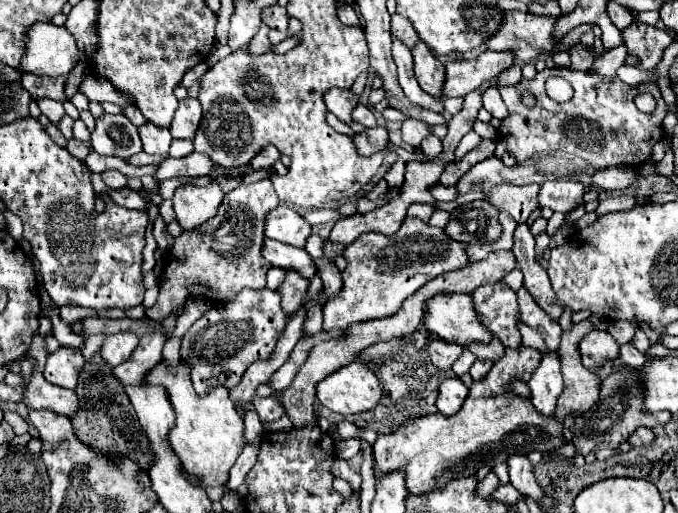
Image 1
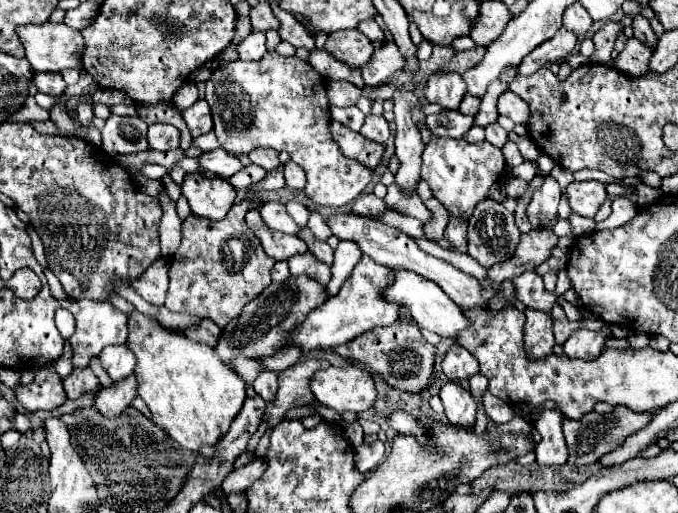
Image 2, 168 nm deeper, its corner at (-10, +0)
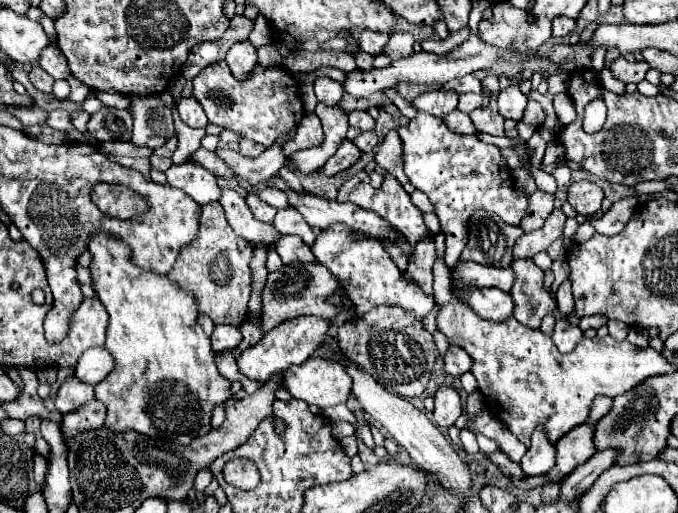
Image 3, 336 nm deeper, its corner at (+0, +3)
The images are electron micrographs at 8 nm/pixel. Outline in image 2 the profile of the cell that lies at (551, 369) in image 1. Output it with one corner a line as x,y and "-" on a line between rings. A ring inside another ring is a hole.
559,408
543,412
535,424
535,430
541,436
541,442
535,448
537,464
541,466
561,466
567,462
567,444
563,438
563,414

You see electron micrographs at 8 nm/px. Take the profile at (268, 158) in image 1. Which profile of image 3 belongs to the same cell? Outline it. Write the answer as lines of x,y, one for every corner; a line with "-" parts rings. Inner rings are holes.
241,139
241,143
239,143
239,153
245,155
245,157
259,157
263,153
263,149
265,147
261,147
261,145
257,145
255,141
249,141
249,139

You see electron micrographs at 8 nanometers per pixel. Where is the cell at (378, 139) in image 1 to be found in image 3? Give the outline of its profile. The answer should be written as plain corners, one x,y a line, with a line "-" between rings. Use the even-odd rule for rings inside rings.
343,141
343,145
337,149
337,153
323,165
323,173
327,177
337,175
339,171
349,169
353,163
357,163
357,159
361,157
361,151
355,147
355,143
351,141

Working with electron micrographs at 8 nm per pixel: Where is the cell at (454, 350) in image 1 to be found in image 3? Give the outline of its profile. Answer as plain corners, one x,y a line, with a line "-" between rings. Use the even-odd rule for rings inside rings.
451,345
451,347
447,349
447,353
445,353
443,359
445,359
445,371
447,371
449,375
453,375
453,377
461,377
461,375
467,373
467,371
471,369
471,365
473,365
469,353
463,351
463,349
457,347
457,345

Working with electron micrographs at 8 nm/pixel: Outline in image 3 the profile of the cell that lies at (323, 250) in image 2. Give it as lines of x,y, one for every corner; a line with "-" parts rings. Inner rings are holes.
291,207
279,209
277,215
275,215
273,225
283,235
299,235
307,245
313,245
313,241
315,241
315,235
313,235
311,227
305,223
305,219
301,217
301,213
295,211
295,209
291,209

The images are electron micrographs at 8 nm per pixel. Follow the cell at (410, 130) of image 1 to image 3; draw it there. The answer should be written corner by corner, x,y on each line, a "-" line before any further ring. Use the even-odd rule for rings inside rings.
453,111
453,113
445,115
443,119
445,119
445,123
449,125
449,129
455,131
455,133
467,133
467,135
477,135
477,133
479,133
479,129
477,129
477,127
473,125
473,121
469,119
469,115
465,115
465,113
461,113
461,111

